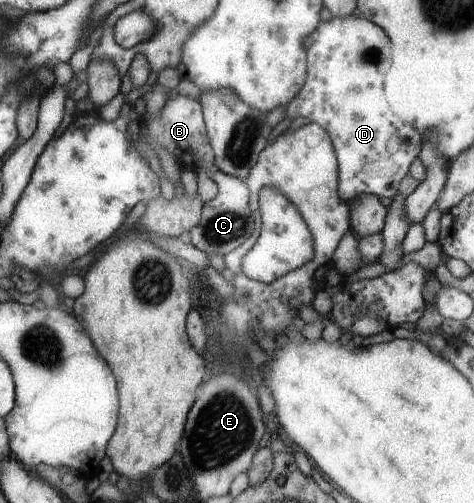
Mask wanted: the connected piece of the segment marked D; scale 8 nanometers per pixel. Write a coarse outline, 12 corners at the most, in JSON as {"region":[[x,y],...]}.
{"region":[[319,22],[285,117],[324,129],[338,196],[392,199],[420,133],[386,103],[390,39]]}

